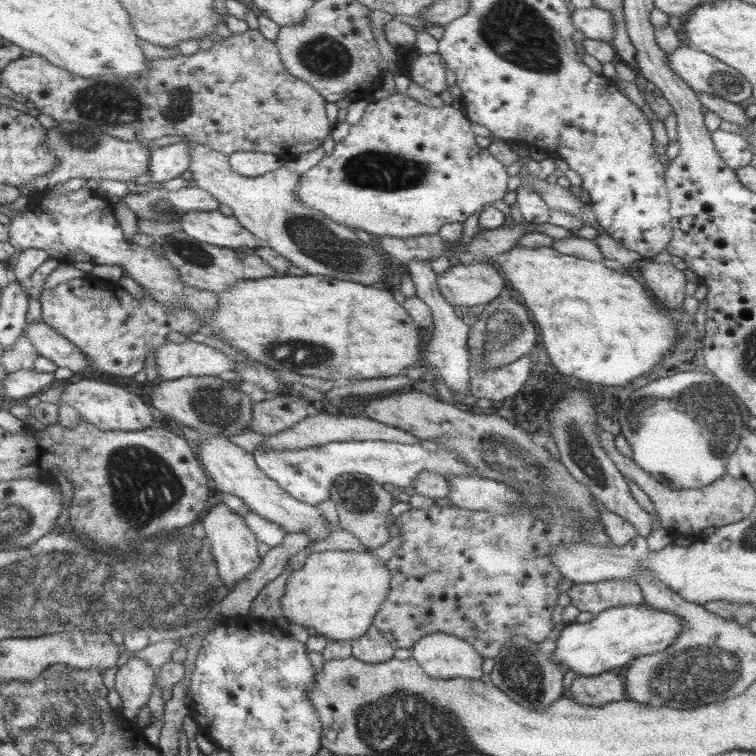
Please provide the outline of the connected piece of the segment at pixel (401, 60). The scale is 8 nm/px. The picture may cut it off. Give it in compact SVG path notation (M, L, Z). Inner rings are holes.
M400 47L397 48L397 54L403 57L398 57L398 74L407 76L411 81L417 82L419 85L436 95L448 90L446 83L446 72L444 71L444 63L442 57L438 53L428 53L418 56L418 59L408 59L409 51L415 47Z

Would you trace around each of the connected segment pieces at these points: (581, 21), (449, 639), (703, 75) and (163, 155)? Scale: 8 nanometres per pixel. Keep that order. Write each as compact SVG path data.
M592 5L586 9L578 9L571 13L571 19L577 30L582 30L585 38L611 42L615 28L611 14L603 8Z
M432 633L419 638L412 647L412 658L422 670L441 679L480 679L483 656L461 638Z
M683 43L672 54L667 54L667 59L669 60L669 67L696 94L710 94L710 96L720 97L739 104L752 97L753 90L744 75L725 62L718 60L715 56L710 56L707 52L702 52L700 49L692 48Z
M176 143L158 147L151 151L149 172L145 180L152 185L166 182L189 170L191 143Z

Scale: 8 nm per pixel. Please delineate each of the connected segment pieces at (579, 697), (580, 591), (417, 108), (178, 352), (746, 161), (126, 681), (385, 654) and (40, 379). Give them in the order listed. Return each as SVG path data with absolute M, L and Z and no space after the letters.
M606 671L594 676L578 675L567 694L580 704L600 707L626 696L623 681L619 671Z
M603 580L595 583L574 583L568 590L571 604L582 612L597 615L603 609L620 605L644 605L641 588L631 580Z
M394 94L384 98L384 100L372 100L366 106L365 111L358 123L351 125L349 134L335 143L334 150L328 155L324 155L322 160L313 166L308 172L301 175L299 186L297 186L296 196L308 208L319 210L330 220L343 224L348 228L365 230L375 236L395 236L396 238L410 238L411 236L436 234L443 224L449 222L464 222L472 214L481 212L483 206L490 203L502 203L504 194L509 192L508 181L510 176L506 167L496 159L488 149L477 144L474 139L475 134L471 127L471 121L467 119L460 109L452 105L442 105L440 108L432 108L425 104L420 104L412 100L410 96L404 94Z
M189 338L183 343L166 341L156 350L156 365L160 380L183 376L215 376L237 380L236 362L212 348Z
M716 129L711 132L711 139L722 160L734 170L748 166L752 160L753 147L739 134Z
M131 656L126 664L118 667L115 689L123 702L122 713L131 722L136 722L139 710L146 706L152 696L156 670L144 659Z
M372 625L360 638L351 640L352 657L367 663L377 663L390 660L395 648Z
M18 370L7 373L3 380L3 393L13 402L28 396L34 400L40 390L46 390L54 382L55 374L36 370Z

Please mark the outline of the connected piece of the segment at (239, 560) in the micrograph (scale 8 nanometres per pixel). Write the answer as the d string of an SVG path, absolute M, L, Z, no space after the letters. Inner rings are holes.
M217 503L208 507L204 512L204 520L201 520L206 540L211 546L211 553L215 558L216 570L224 584L232 590L237 582L240 582L246 575L252 574L261 564L258 555L258 543L256 535L248 528L245 520L224 503Z

